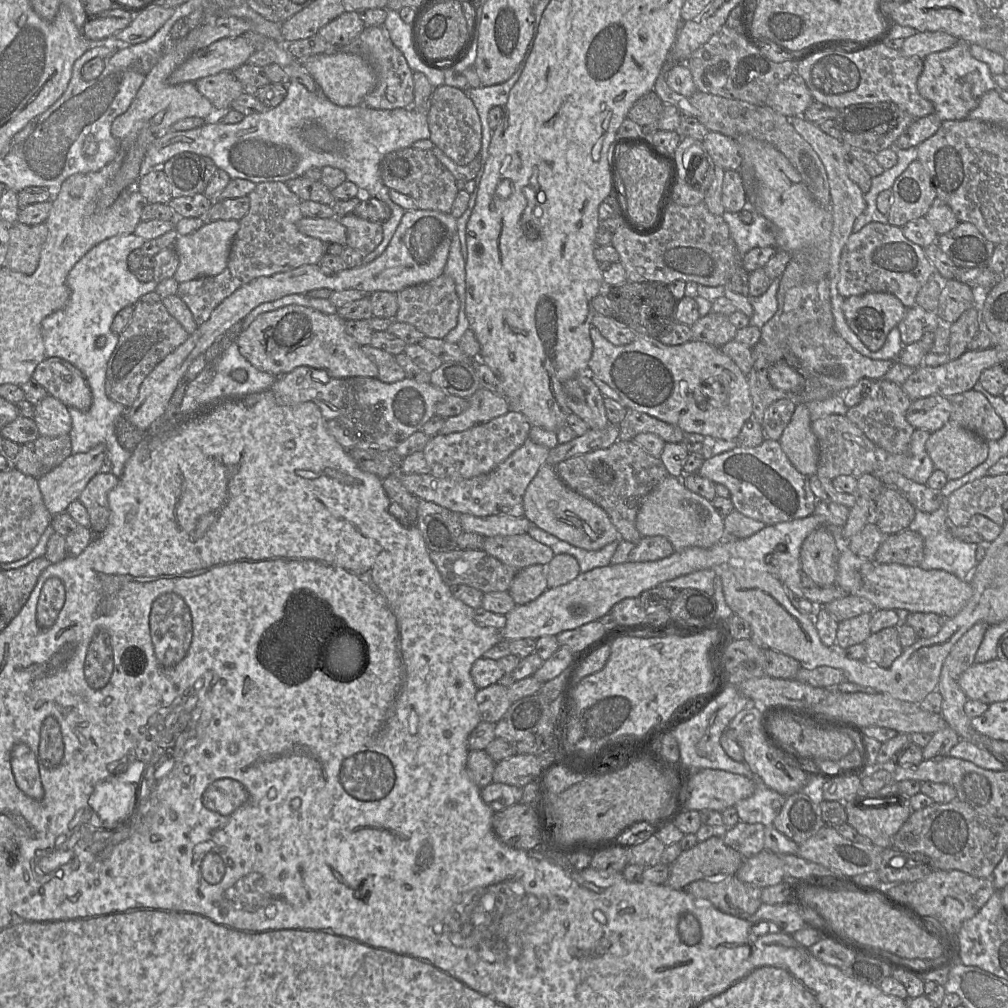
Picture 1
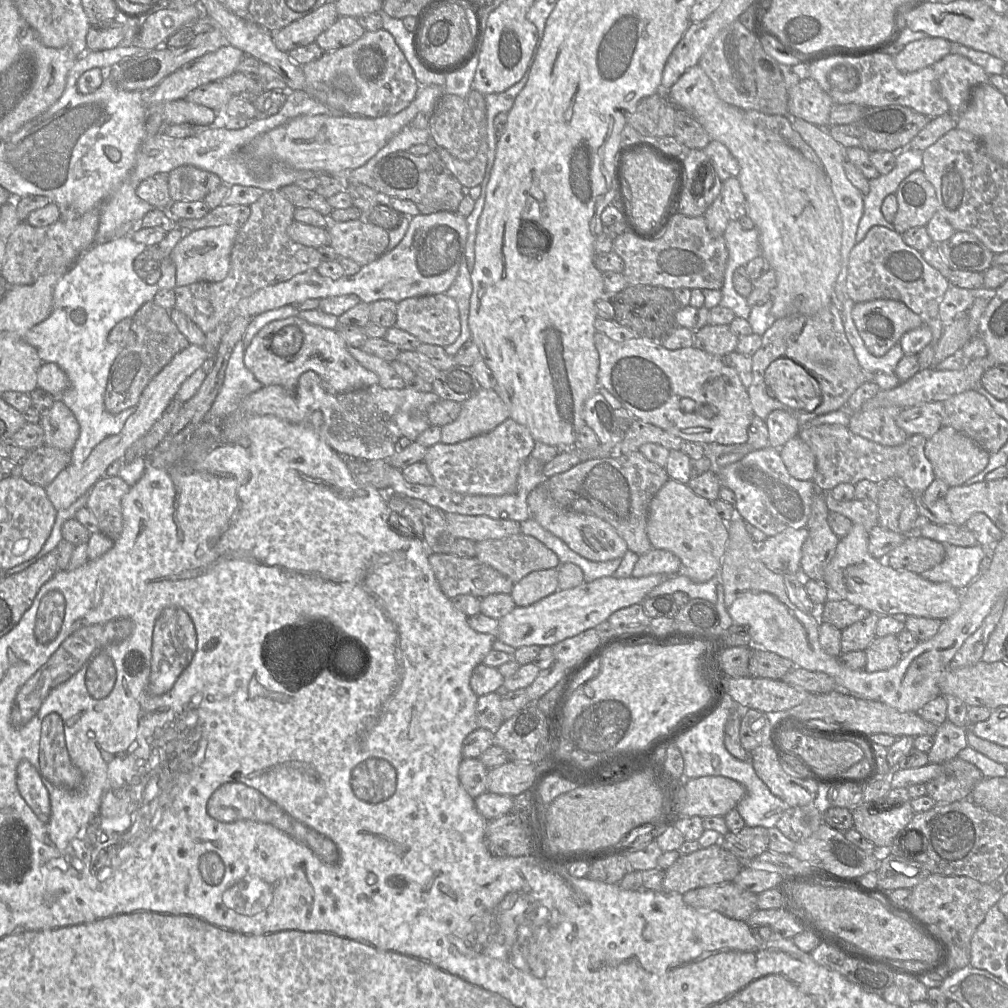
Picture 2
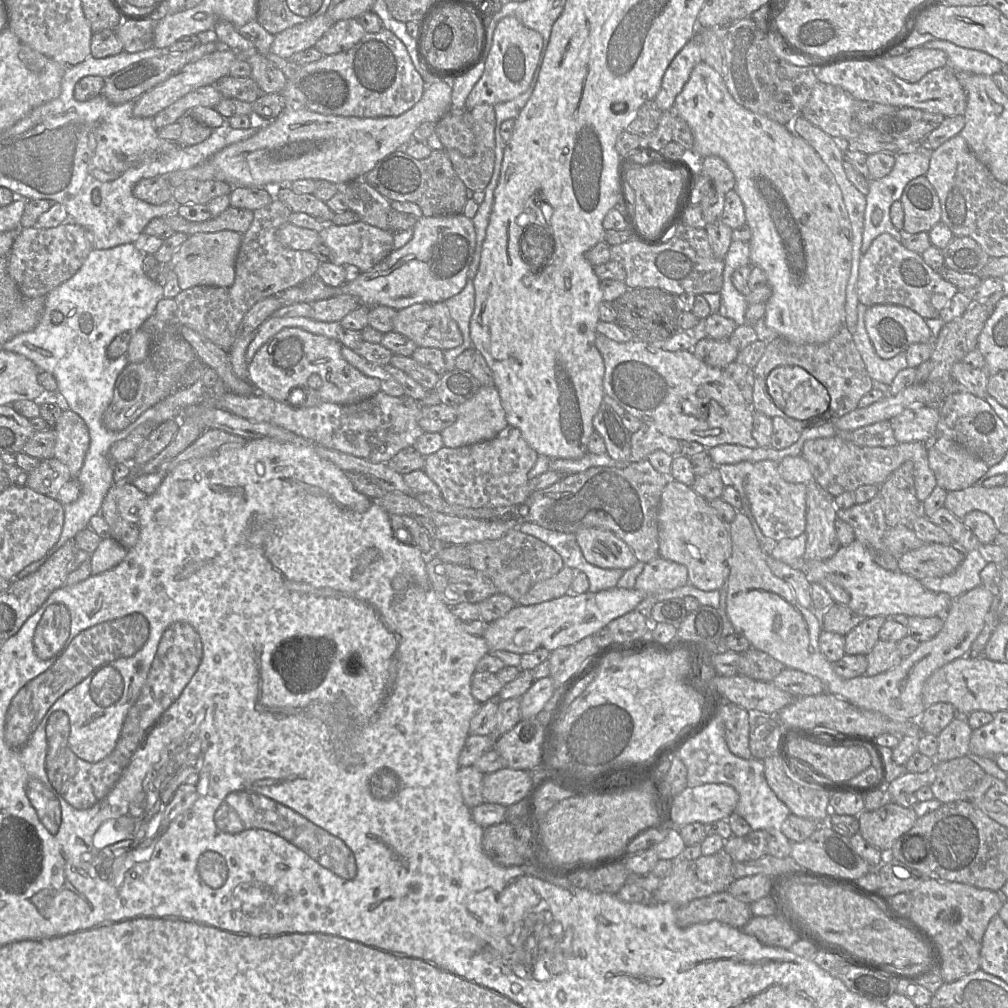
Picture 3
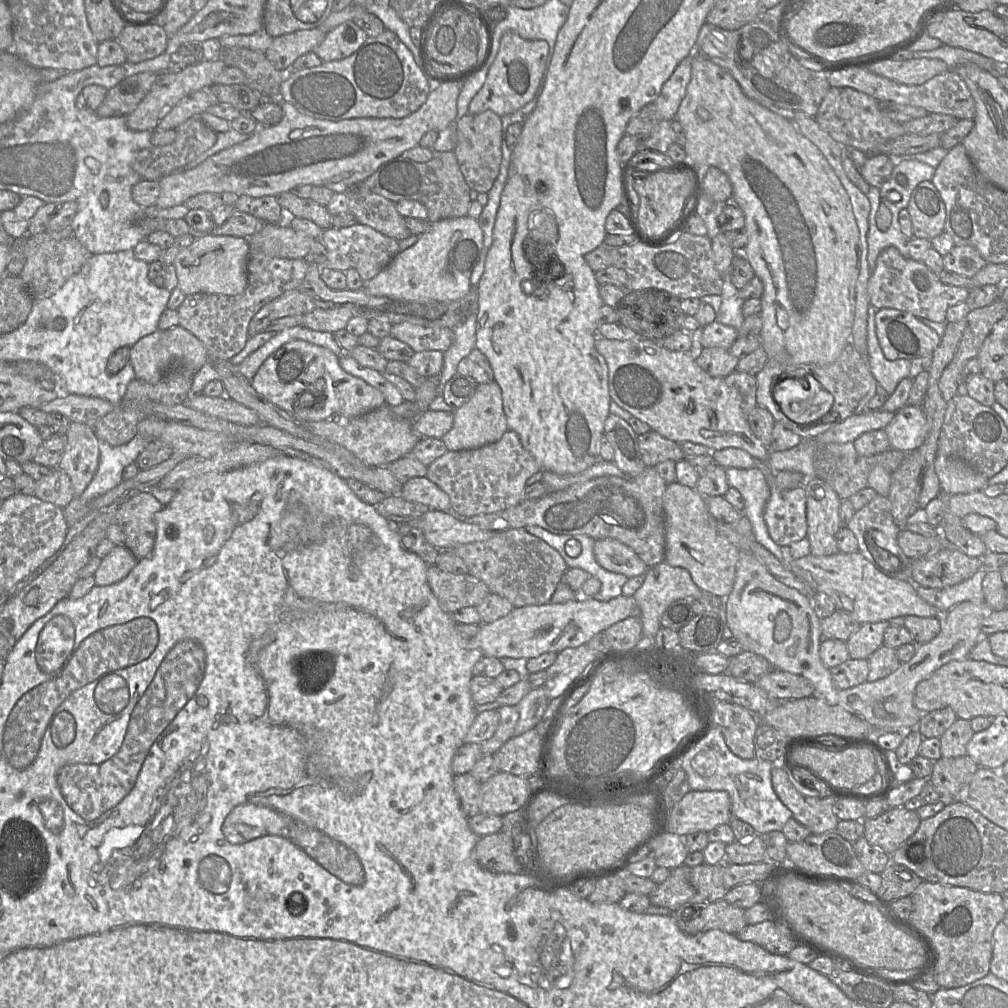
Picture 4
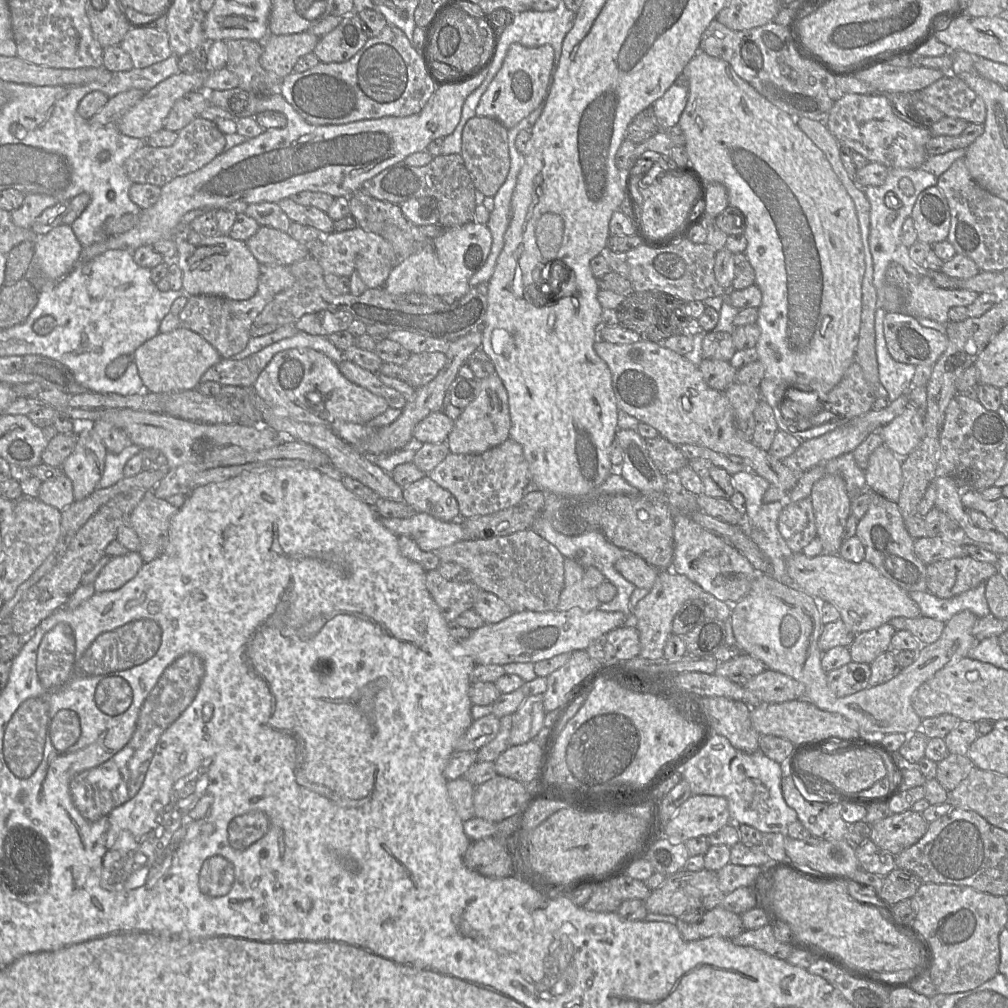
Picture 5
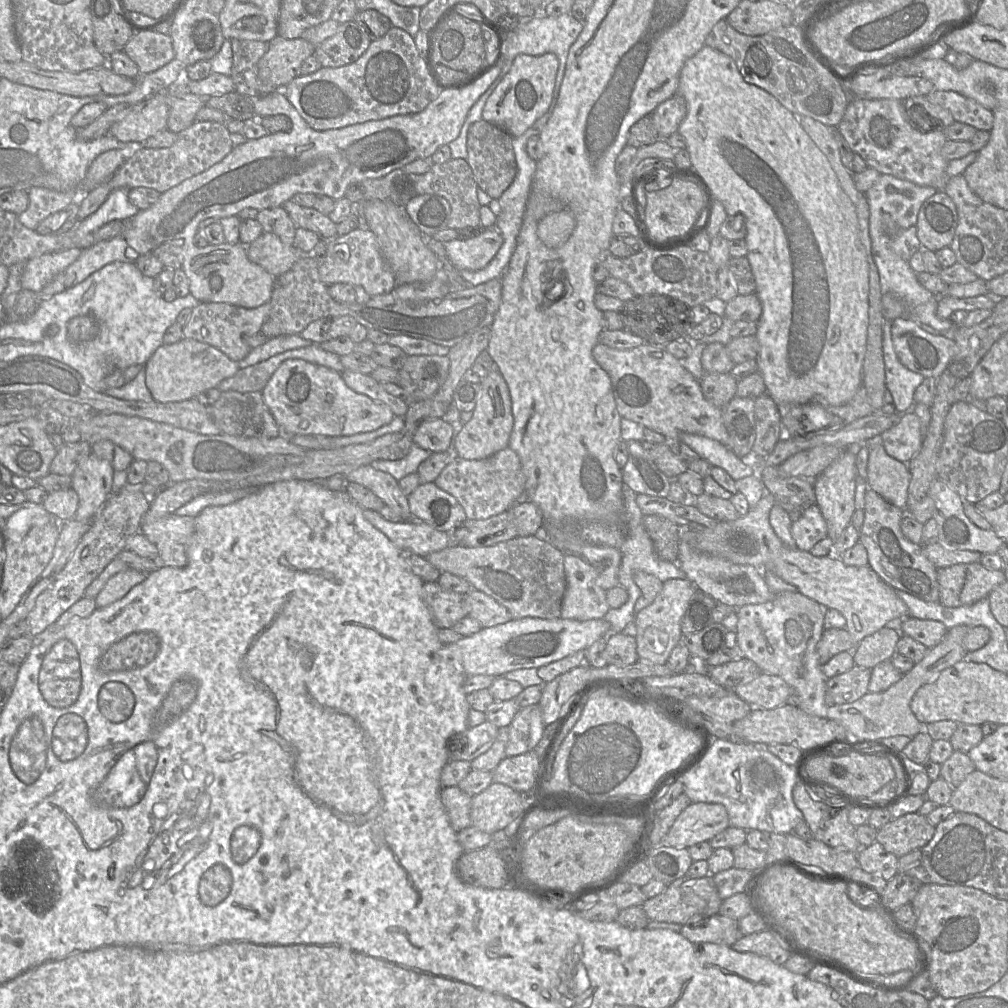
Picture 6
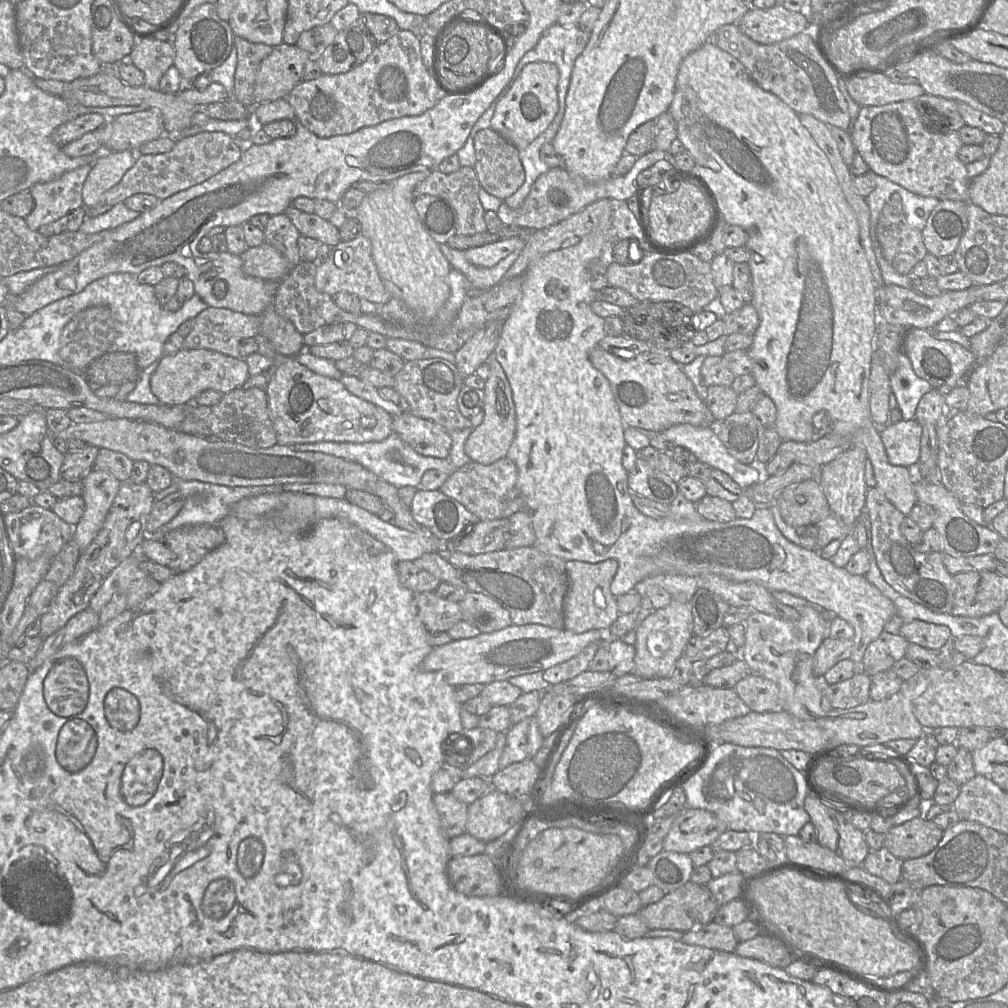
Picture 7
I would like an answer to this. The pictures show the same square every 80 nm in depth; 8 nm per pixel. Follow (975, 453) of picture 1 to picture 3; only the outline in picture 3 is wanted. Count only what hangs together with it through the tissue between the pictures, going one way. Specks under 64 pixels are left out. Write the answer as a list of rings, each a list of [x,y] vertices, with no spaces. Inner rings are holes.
[[[940,436],[927,447],[928,461],[937,485],[947,492],[974,486],[988,465],[954,441]]]

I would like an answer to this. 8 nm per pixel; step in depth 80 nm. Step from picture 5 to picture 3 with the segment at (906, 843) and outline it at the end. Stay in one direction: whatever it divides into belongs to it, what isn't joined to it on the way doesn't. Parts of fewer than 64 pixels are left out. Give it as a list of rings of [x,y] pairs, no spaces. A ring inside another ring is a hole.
[[[890,802],[883,807],[865,813],[864,818],[862,812],[857,818],[861,836],[880,851],[889,851],[894,843],[914,826],[918,816],[913,808],[904,808],[895,802]]]

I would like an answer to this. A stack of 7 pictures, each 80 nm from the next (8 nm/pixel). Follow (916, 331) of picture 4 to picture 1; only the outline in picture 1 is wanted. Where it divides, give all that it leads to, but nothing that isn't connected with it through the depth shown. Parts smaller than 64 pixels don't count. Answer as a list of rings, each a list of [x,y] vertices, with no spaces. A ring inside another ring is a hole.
[[[866,293],[844,299],[847,324],[872,352],[884,345],[889,332],[904,318],[907,308],[890,293]]]

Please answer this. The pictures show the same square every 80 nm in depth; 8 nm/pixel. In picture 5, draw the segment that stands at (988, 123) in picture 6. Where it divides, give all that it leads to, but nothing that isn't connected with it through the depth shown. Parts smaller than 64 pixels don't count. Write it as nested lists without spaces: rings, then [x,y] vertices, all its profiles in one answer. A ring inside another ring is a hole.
[[[945,74],[922,90],[907,93],[910,93],[910,98],[919,98],[946,116],[968,123],[985,122],[986,106],[983,100],[958,76]]]

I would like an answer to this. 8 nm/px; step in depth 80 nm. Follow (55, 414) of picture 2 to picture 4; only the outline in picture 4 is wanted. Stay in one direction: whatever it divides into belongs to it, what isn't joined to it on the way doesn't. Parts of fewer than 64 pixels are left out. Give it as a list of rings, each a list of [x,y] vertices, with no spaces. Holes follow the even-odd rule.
[[[71,422],[58,468],[70,478],[75,497],[81,496],[97,472],[100,459],[98,438],[90,424]]]

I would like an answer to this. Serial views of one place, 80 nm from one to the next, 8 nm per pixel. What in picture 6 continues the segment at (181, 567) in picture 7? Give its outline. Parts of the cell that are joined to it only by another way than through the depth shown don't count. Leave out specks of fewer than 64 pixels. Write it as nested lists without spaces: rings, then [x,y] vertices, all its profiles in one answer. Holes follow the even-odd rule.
[[[175,513],[158,519],[146,519],[146,514],[145,514],[140,526],[140,533],[143,534],[158,549],[158,556],[153,561],[159,567],[171,566],[171,567],[181,568],[187,565],[188,559],[186,554],[186,548],[194,531],[195,531],[195,519],[193,517],[179,516],[176,515]]]

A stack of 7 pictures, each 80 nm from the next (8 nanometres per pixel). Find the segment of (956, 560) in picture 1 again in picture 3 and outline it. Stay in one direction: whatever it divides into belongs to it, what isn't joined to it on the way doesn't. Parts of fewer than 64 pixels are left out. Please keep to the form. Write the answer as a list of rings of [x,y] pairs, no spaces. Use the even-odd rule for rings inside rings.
[[[979,549],[972,550],[965,553],[962,563],[953,573],[942,577],[927,577],[921,582],[930,591],[947,593],[956,599],[981,585],[980,573],[986,565]]]

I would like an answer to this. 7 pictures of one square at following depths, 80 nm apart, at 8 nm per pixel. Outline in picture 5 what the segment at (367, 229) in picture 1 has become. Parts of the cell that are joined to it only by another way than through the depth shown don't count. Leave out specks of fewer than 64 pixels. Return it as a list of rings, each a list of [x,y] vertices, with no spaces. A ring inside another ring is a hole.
[[[361,227],[342,232],[333,231],[323,236],[324,251],[319,261],[325,274],[350,277],[356,272],[367,288],[383,288],[398,257],[389,241],[378,234],[365,231]]]

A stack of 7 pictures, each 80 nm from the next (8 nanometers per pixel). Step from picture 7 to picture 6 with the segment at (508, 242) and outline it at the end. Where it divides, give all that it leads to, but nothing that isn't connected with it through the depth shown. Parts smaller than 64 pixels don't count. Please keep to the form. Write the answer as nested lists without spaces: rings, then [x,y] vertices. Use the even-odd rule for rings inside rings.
[[[481,228],[468,238],[443,243],[448,260],[459,273],[485,268],[502,244],[503,237],[496,228]]]

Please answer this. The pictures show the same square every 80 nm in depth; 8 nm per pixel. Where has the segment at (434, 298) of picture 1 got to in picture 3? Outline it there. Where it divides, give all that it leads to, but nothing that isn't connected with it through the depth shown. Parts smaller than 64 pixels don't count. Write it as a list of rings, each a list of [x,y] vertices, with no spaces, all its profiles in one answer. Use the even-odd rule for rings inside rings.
[[[445,302],[416,303],[399,310],[393,331],[408,337],[417,347],[444,351],[462,343],[462,333]]]

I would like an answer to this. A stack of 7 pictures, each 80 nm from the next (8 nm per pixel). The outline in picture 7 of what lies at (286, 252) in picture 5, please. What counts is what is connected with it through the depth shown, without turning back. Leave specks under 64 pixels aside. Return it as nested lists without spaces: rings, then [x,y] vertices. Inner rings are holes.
[[[266,242],[248,247],[241,259],[245,274],[266,281],[280,281],[290,271],[282,253]]]

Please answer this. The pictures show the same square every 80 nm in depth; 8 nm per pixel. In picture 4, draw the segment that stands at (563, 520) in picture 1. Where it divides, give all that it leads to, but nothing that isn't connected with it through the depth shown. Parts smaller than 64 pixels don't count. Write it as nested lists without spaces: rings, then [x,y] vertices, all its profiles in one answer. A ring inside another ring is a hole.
[[[615,539],[595,540],[594,555],[601,567],[627,578],[646,574],[649,568],[630,547]]]

